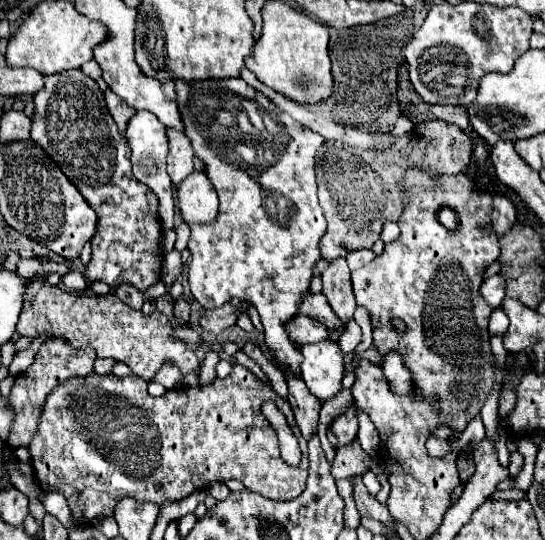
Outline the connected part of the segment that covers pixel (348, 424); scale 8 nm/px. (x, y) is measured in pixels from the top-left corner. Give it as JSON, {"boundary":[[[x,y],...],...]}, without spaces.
{"boundary":[[[355,403],[347,409],[347,413],[343,417],[339,417],[333,425],[331,425],[331,431],[333,435],[337,437],[339,445],[337,447],[343,447],[343,445],[349,445],[355,437],[357,437],[357,427],[359,427],[359,421],[355,417]]]}

